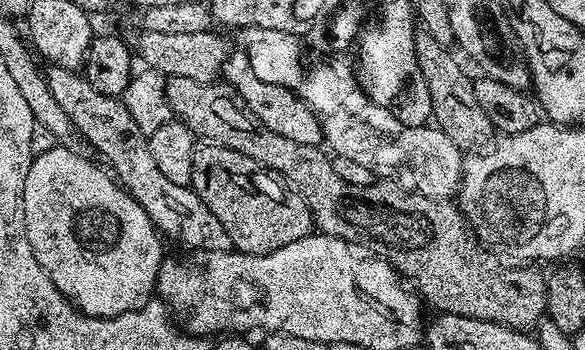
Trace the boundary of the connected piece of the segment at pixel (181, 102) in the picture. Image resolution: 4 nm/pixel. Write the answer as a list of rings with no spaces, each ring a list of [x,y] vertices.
[[[170,77],[167,80],[167,96],[172,116],[178,122],[184,123],[200,140],[240,151],[252,158],[260,168],[282,177],[295,188],[307,200],[314,226],[322,234],[345,239],[349,243],[360,245],[376,243],[377,246],[383,247],[382,254],[387,262],[404,280],[414,284],[418,294],[428,304],[431,302],[436,307],[434,309],[436,312],[493,321],[497,325],[505,325],[515,331],[528,333],[534,332],[543,322],[547,315],[545,275],[539,271],[533,271],[529,268],[532,266],[529,265],[506,267],[491,252],[494,250],[481,242],[469,220],[463,216],[454,202],[430,199],[427,196],[404,191],[398,183],[390,181],[377,181],[368,187],[349,185],[349,181],[341,181],[341,177],[337,177],[337,169],[333,169],[326,150],[309,145],[297,145],[297,141],[289,141],[289,137],[281,137],[281,133],[273,133],[269,125],[265,125],[250,111],[240,106],[234,94],[228,93],[215,83],[193,81],[193,77]]]

